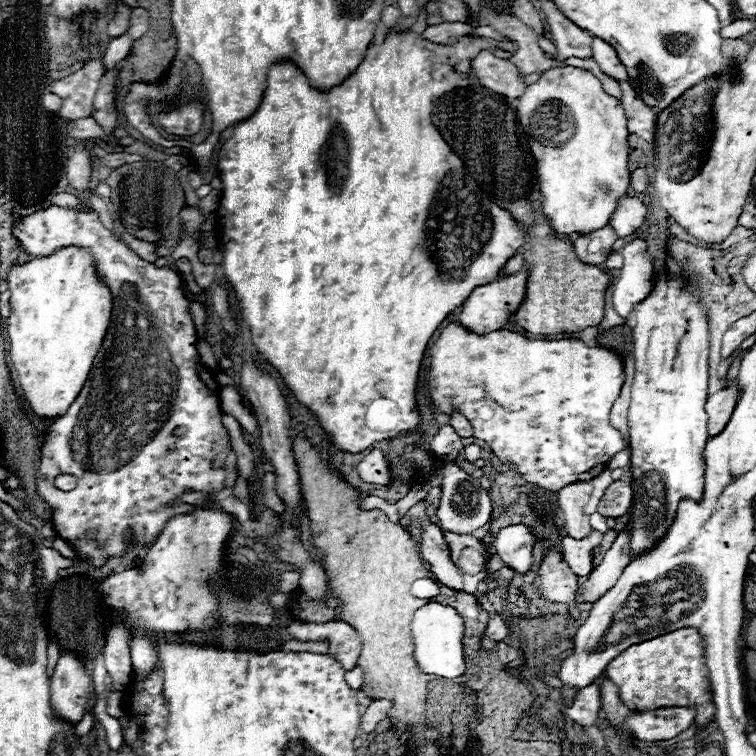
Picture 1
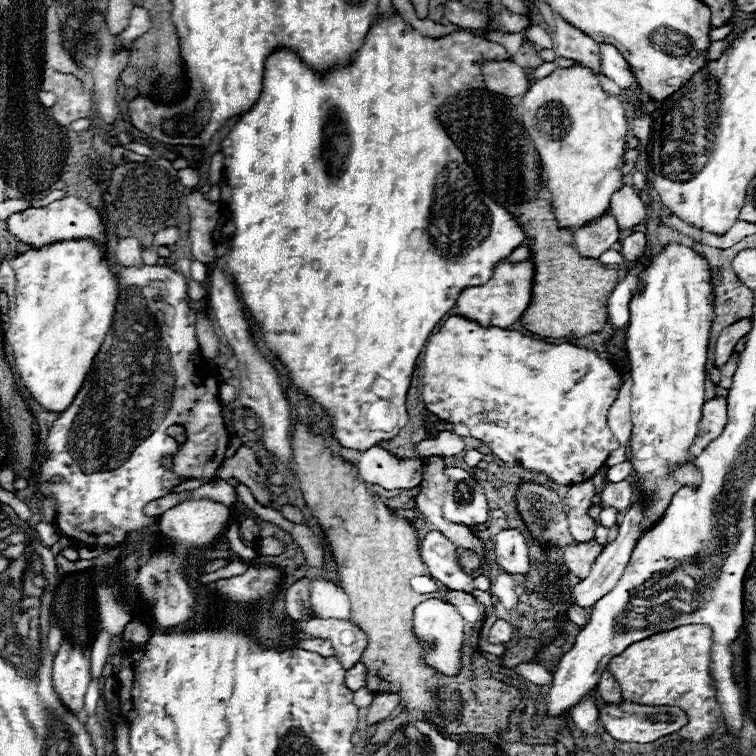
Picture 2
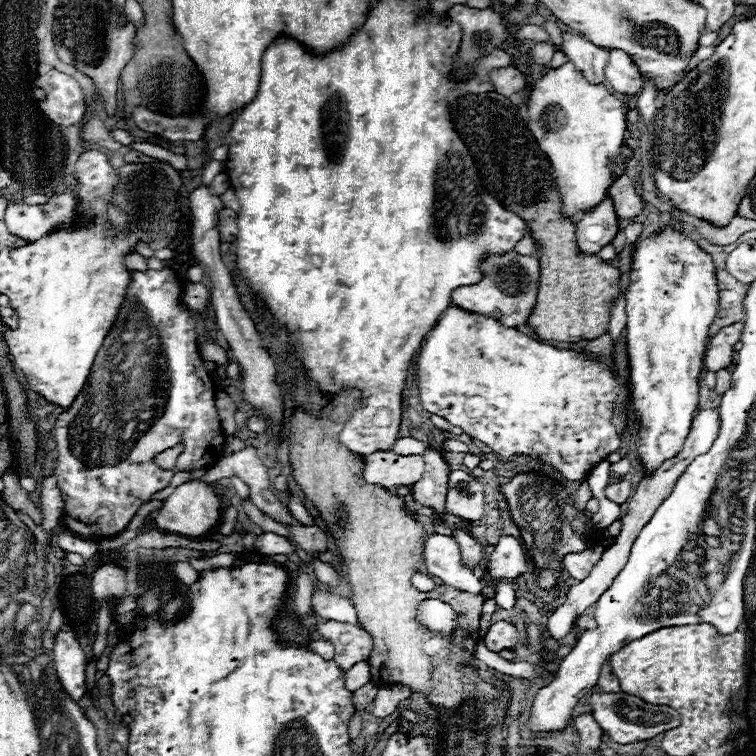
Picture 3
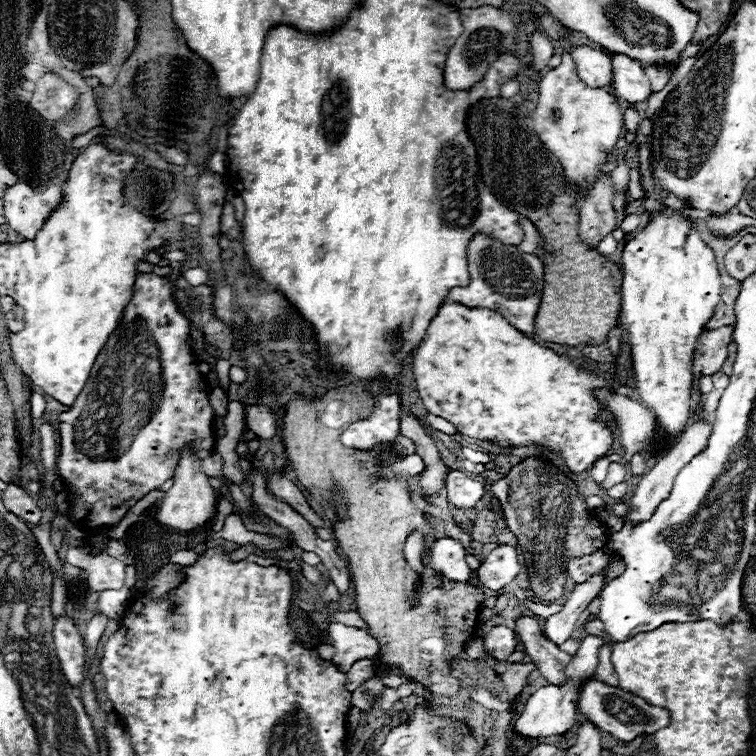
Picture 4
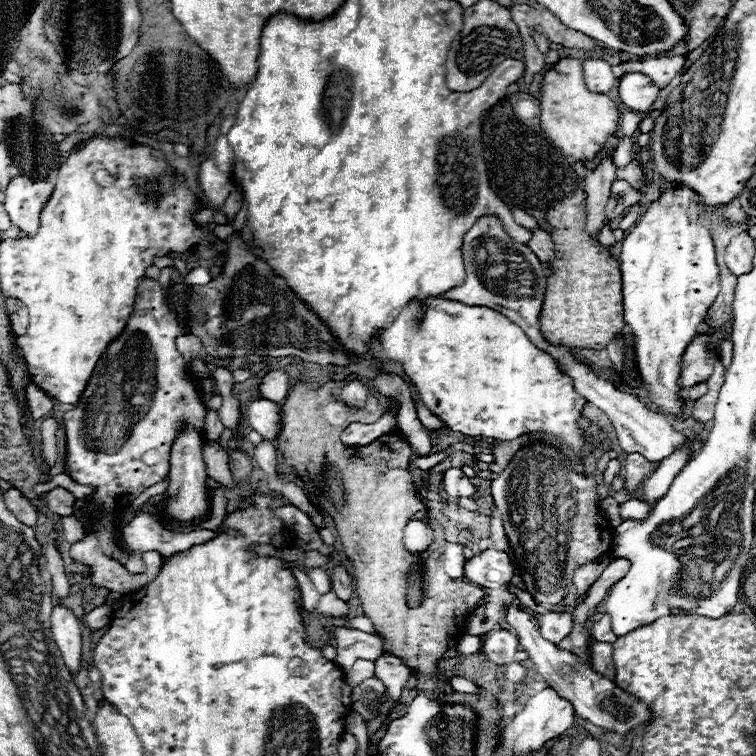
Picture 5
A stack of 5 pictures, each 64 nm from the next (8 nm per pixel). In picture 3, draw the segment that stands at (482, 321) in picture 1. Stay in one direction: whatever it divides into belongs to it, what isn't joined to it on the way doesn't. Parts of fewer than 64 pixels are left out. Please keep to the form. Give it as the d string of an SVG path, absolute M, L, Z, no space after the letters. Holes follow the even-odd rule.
M506 252L500 256L490 256L486 262L482 262L484 278L482 282L474 286L462 286L456 288L452 294L452 304L474 314L492 316L500 324L514 328L524 326L534 304L536 304L536 292L538 292L538 278L540 278L540 264L534 256L518 256L516 252ZM500 284L512 284L508 288L500 288Z

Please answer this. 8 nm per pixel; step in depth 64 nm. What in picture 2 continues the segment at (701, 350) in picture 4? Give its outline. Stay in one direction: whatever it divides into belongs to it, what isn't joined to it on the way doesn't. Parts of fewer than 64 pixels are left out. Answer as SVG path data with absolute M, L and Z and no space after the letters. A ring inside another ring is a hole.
M742 318L738 322L734 322L732 326L724 328L716 340L716 358L714 364L720 368L724 366L730 356L734 354L734 346L752 330L752 318Z

